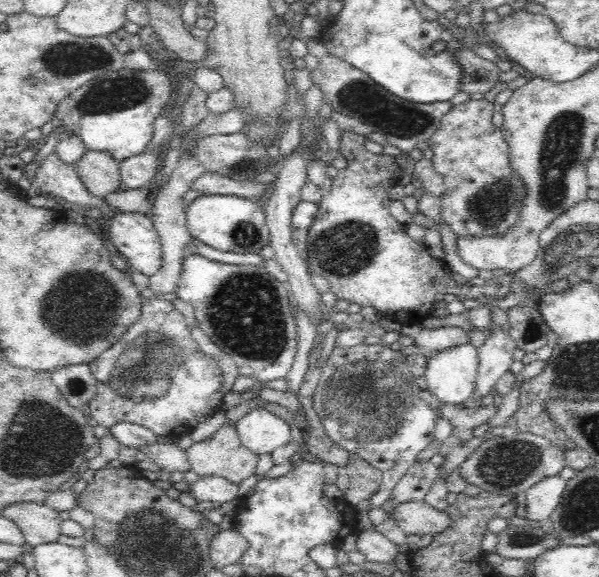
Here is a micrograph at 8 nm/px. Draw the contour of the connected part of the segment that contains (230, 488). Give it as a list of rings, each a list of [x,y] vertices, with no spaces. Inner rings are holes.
[[[210,474],[200,476],[189,486],[188,491],[197,502],[230,502],[238,496],[239,484],[226,480],[223,476]]]

